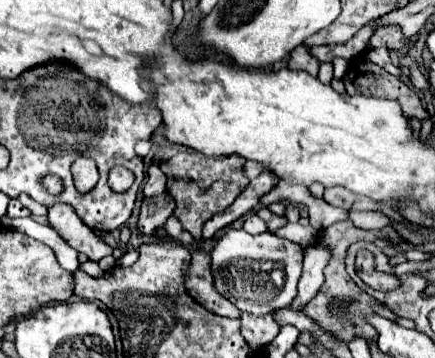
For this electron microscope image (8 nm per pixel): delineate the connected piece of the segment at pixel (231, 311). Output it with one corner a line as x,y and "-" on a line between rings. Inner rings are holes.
200,251
192,255
190,277
186,283
188,283
188,293
196,301
200,301
208,311
222,317
240,317
240,311
228,299
222,299
214,287
210,255

